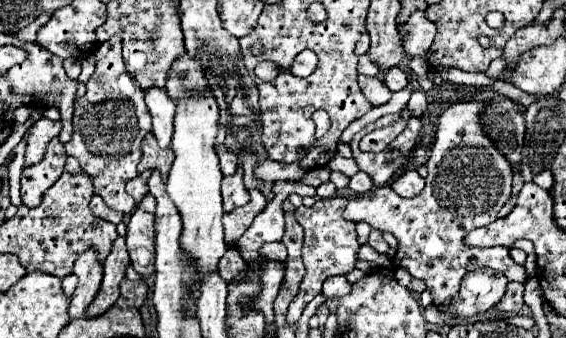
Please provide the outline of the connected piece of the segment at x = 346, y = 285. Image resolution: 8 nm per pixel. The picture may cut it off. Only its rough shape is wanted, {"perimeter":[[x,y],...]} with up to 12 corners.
{"perimeter":[[343,275],[323,283],[323,301],[345,297],[351,283]]}

